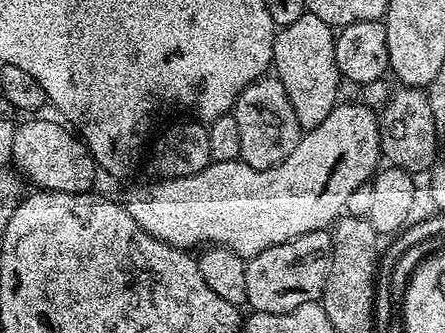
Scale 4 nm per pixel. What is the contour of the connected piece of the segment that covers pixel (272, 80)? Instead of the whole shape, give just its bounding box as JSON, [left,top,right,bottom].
[231,76,303,170]

